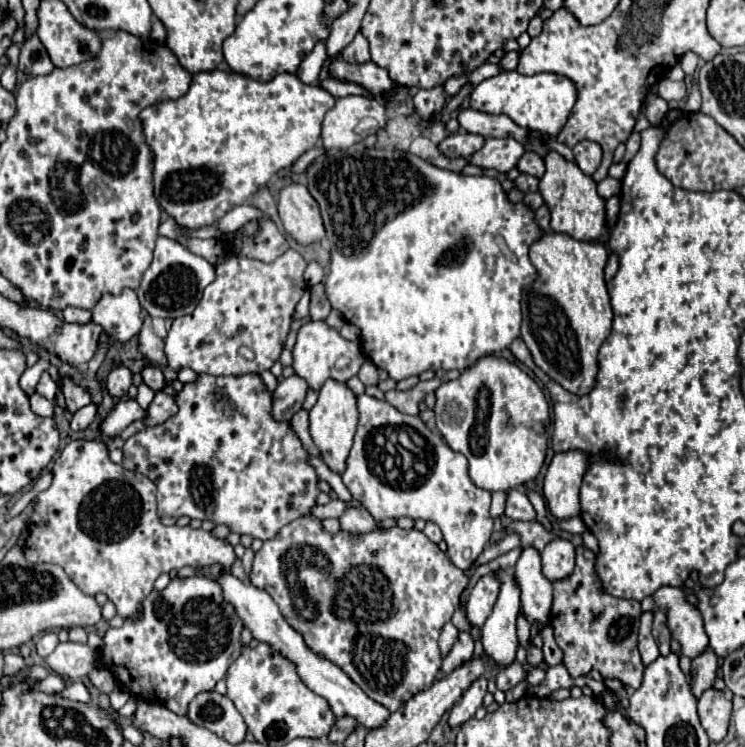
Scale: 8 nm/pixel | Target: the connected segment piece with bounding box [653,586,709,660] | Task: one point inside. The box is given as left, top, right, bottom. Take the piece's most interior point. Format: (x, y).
(685, 624)

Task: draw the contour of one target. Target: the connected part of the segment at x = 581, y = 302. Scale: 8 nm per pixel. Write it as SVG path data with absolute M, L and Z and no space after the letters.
M547 232L529 248L529 260L537 268L537 278L523 290L521 310L521 338L527 344L535 364L555 382L559 382L565 390L573 394L587 394L595 384L597 374L597 350L605 342L611 332L613 310L605 284L605 262L609 258L609 250L605 252L603 242L577 242L569 234Z

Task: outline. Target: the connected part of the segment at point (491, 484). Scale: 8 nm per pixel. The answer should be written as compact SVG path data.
M483 356L457 380L443 382L435 396L437 430L449 448L469 460L469 476L475 486L507 492L537 478L547 450L549 404L543 390L521 368L503 358Z

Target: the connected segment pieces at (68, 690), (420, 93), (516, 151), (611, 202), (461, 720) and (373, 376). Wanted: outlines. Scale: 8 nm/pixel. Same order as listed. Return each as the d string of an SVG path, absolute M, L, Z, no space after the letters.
M73 683L68 685L63 692L59 692L61 696L69 698L69 700L87 703L90 699L90 693L83 683Z
M435 86L429 90L417 90L413 96L413 108L417 112L417 116L421 118L429 118L431 114L439 112L447 102L447 94L443 90L443 86Z
M487 138L485 146L469 158L469 164L507 174L517 166L523 152L523 144L513 138Z
M617 196L609 198L605 208L607 208L607 224L609 224L609 228L613 228L613 224L617 222L617 214L619 214L619 198Z
M479 678L477 682L471 684L471 688L461 696L459 704L455 704L449 712L449 726L457 728L471 720L477 712L477 708L483 704L483 696L487 694L487 678Z
M365 362L359 370L359 380L365 384L365 386L375 386L377 384L377 368L373 362Z

